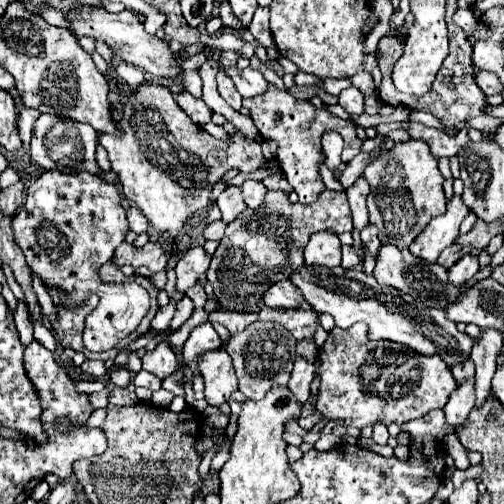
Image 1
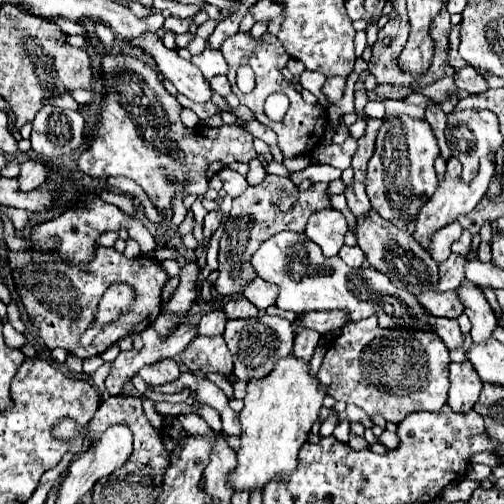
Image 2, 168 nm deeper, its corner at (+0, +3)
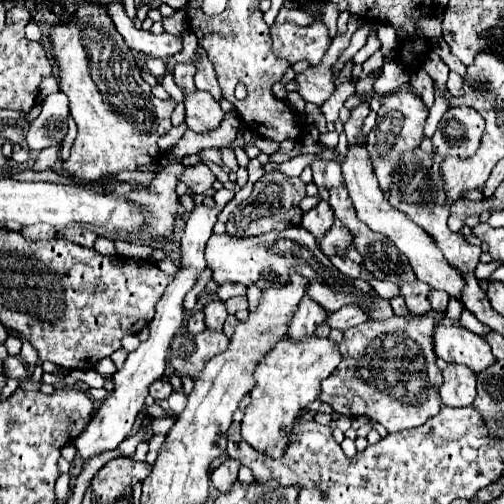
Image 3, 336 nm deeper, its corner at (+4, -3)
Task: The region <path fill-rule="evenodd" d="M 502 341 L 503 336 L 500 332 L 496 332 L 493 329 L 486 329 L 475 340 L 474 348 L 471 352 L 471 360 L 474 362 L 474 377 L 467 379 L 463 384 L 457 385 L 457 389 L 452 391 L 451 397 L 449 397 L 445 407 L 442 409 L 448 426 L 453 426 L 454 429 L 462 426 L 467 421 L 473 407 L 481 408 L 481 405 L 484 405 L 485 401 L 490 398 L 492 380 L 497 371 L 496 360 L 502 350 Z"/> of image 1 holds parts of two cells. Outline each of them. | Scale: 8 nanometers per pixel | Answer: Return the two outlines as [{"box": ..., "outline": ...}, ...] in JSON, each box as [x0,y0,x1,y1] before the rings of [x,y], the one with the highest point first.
[{"box":[471,329,503,408],"outline":[[[486,329],[475,340],[471,352],[471,360],[474,362],[475,407],[481,408],[481,405],[484,405],[492,394],[492,380],[497,371],[496,360],[502,350],[502,341],[503,336],[493,329]]]},{"box":[442,377,476,429],"outline":[[[474,377],[467,379],[463,384],[457,385],[457,389],[452,391],[451,397],[442,409],[447,425],[454,429],[462,426],[475,407],[476,392],[474,390]]]}]

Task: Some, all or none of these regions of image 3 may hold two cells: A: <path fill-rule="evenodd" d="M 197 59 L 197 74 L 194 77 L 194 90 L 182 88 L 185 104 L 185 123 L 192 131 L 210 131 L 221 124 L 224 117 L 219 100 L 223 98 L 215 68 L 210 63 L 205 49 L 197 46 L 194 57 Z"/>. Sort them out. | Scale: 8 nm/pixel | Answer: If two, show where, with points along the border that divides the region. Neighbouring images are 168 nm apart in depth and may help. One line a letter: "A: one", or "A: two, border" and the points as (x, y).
A: two, border (194, 88), (206, 90), (218, 102)

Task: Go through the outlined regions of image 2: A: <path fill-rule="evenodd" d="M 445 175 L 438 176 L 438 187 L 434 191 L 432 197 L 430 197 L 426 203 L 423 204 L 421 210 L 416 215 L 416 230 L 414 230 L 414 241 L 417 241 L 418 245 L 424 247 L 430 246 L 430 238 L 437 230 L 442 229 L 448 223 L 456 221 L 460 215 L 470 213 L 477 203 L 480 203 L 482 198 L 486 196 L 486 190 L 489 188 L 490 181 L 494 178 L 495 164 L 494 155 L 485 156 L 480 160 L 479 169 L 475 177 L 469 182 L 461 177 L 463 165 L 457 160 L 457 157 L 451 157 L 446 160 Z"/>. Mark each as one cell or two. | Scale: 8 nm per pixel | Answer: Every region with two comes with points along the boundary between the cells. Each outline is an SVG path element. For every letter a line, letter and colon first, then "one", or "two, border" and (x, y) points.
A: one

